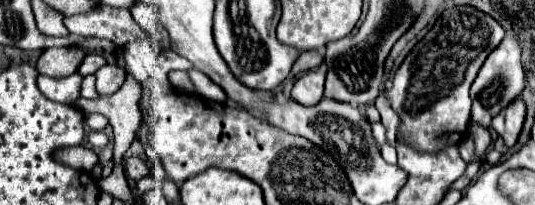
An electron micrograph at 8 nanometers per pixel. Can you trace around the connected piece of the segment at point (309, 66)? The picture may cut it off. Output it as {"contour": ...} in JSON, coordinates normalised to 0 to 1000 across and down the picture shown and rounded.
{"contour":[[[574,244],[559,273],[559,293],[548,312],[548,361],[563,361],[563,351],[574,351],[574,341],[585,341],[593,332],[596,312],[604,312],[604,273],[593,254],[593,244]]]}

